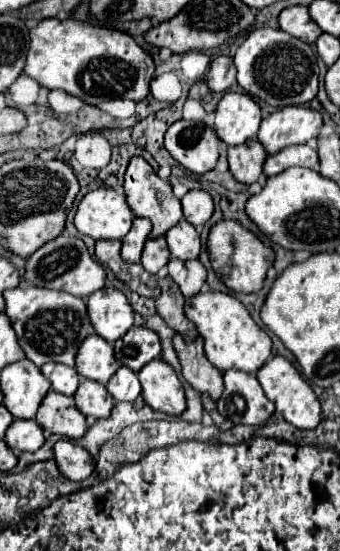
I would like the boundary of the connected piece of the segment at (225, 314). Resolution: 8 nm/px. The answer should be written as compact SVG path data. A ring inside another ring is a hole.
M200 292L188 298L184 304L184 314L190 322L194 322L198 334L202 336L208 360L222 372L236 368L254 374L270 356L270 336L252 320L242 302L226 292Z

